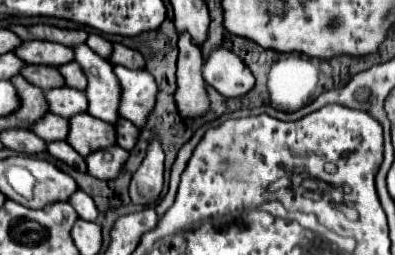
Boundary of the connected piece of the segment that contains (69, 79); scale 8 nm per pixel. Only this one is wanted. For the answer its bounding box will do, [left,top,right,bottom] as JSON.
[59,61,87,91]

